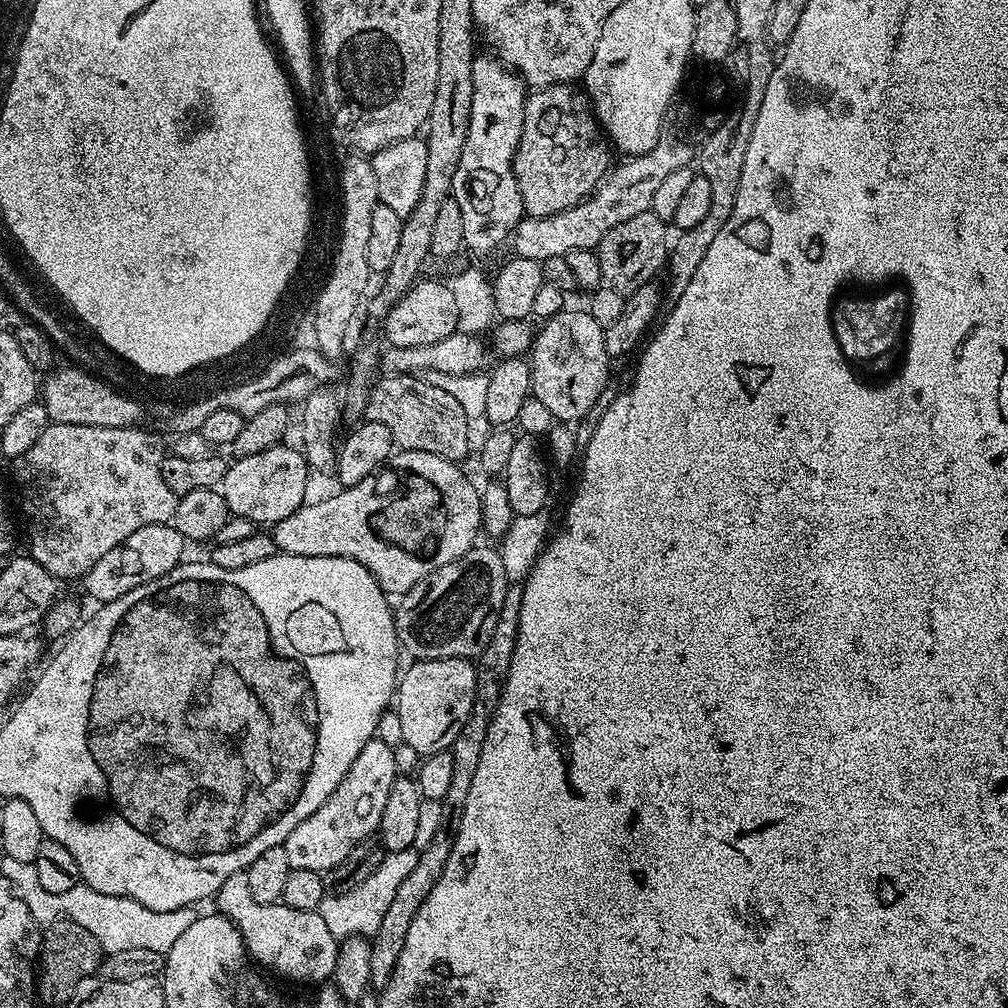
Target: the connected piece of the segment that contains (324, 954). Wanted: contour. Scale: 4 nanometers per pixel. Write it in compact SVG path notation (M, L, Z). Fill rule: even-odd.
M244 872L230 874L214 897L215 911L227 916L242 934L249 957L261 969L269 968L288 980L305 980L311 986L333 979L338 958L338 942L326 927L318 912L294 910L284 903L259 904L254 902Z

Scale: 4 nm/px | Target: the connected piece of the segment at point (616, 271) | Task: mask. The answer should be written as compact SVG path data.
M649 210L609 230L606 238L602 238L602 242L594 249L598 266L602 266L604 284L627 294L638 290L638 286L651 283L667 263L670 235L666 228L667 223Z

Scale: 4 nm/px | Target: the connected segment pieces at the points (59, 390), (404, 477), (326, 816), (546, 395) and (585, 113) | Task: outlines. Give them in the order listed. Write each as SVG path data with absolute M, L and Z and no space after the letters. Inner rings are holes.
M79 366L57 367L42 380L42 403L49 421L53 424L89 424L107 428L131 428L139 425L145 405L139 399L117 390ZM44 396L44 397L43 397Z
M397 451L390 460L397 480L392 493L379 492L375 479L363 480L325 500L305 502L294 514L271 525L270 534L285 556L350 558L366 566L389 597L405 596L426 574L477 547L476 535L482 532L481 489L460 473L460 467L438 454Z
M373 739L362 746L358 758L350 766L346 778L338 782L334 794L318 806L310 818L298 822L284 840L286 859L292 869L314 870L325 874L338 866L347 855L367 836L379 829L382 810L386 810L386 798L390 798L390 786L394 786L398 771L394 762L393 748L386 742Z
M586 310L560 311L539 326L530 349L531 395L550 409L553 421L579 422L609 387L605 329Z
M571 83L552 84L527 93L522 138L512 163L527 215L549 216L572 208L592 195L610 171L609 141L587 95L577 88Z

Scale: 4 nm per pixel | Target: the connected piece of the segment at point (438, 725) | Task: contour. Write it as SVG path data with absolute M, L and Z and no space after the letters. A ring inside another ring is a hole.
M438 658L437 660L416 660L408 669L403 669L394 693L394 711L402 718L402 738L417 751L420 758L451 749L454 738L462 734L462 726L472 713L476 697L476 665L472 660L462 658Z

